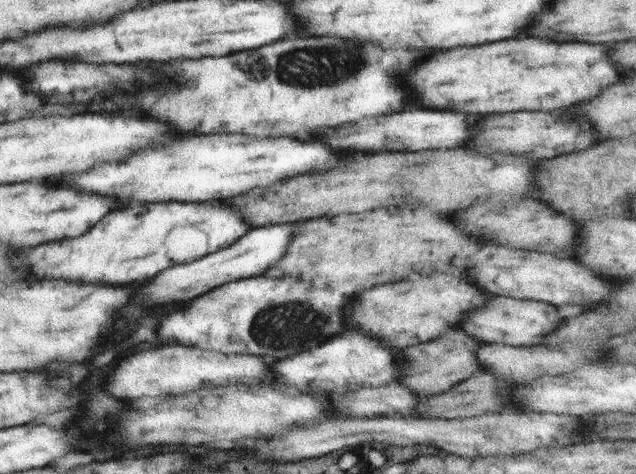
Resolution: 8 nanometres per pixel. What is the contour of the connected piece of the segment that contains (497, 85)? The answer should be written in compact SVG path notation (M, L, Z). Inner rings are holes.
M516 38L496 44L480 44L476 48L452 48L452 52L432 52L432 60L424 60L412 76L412 84L420 88L416 92L416 104L430 110L454 110L462 114L500 114L500 112L554 112L556 108L566 108L570 104L582 102L596 96L604 86L616 82L616 72L606 60L608 52L602 46L590 44L556 44L548 40Z

